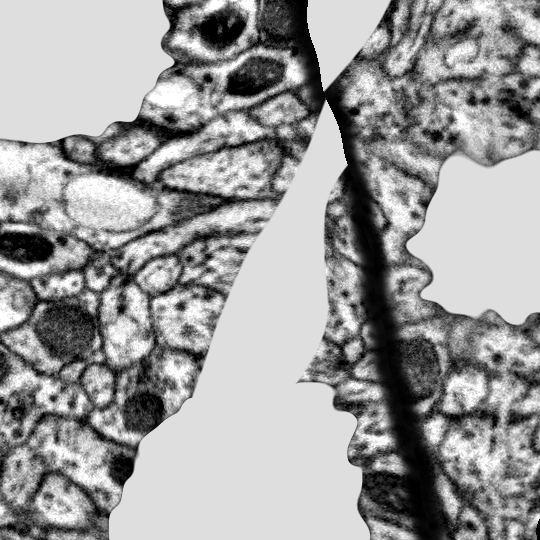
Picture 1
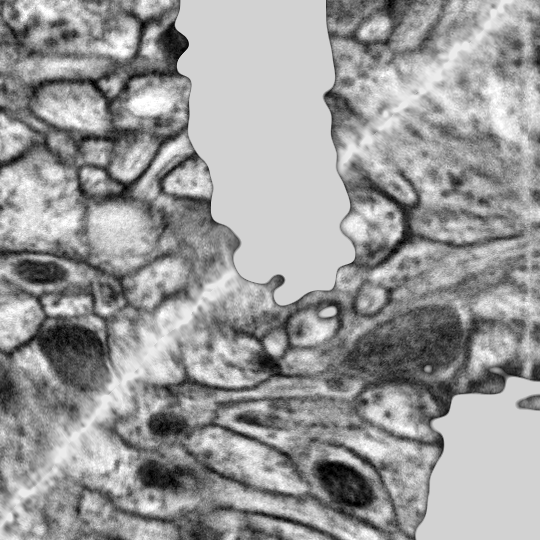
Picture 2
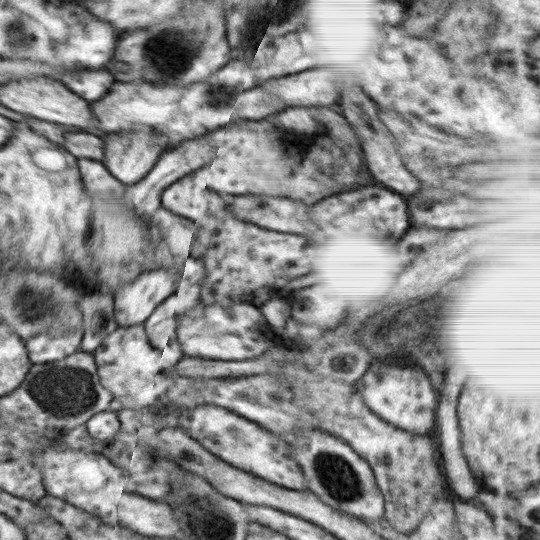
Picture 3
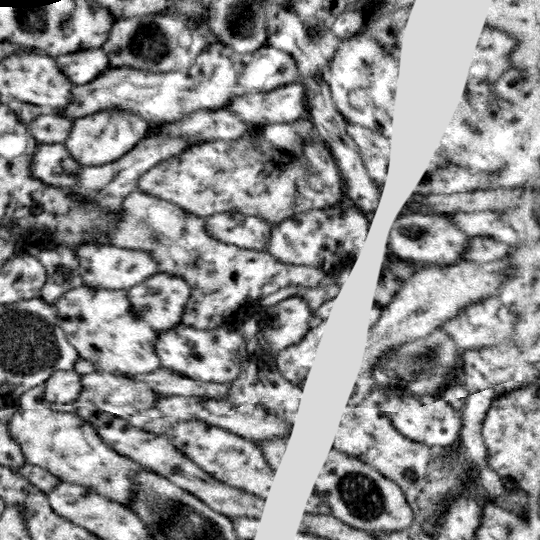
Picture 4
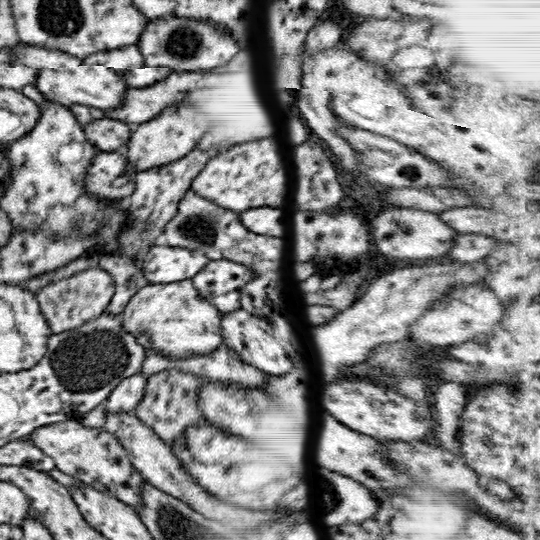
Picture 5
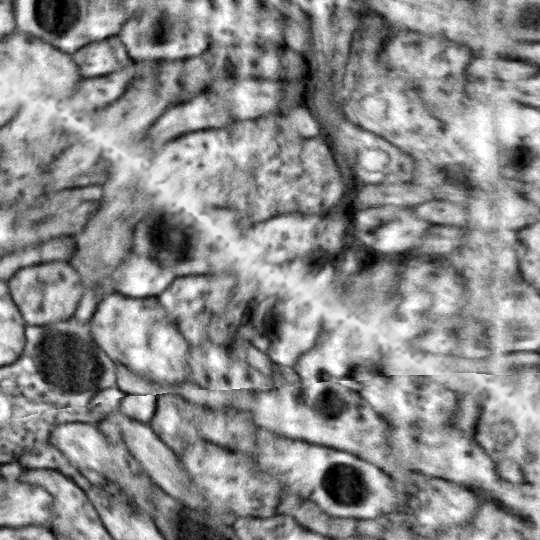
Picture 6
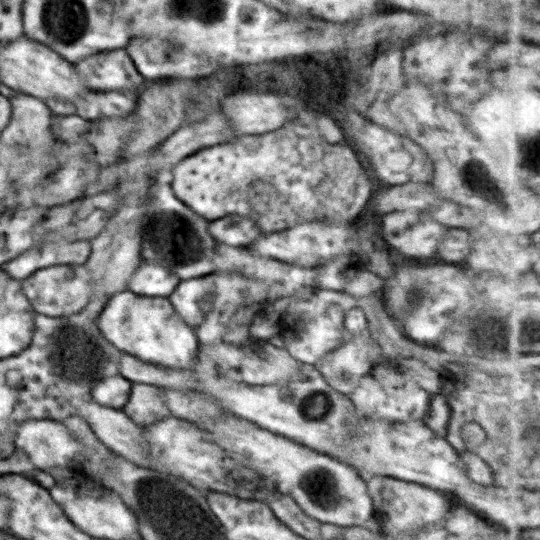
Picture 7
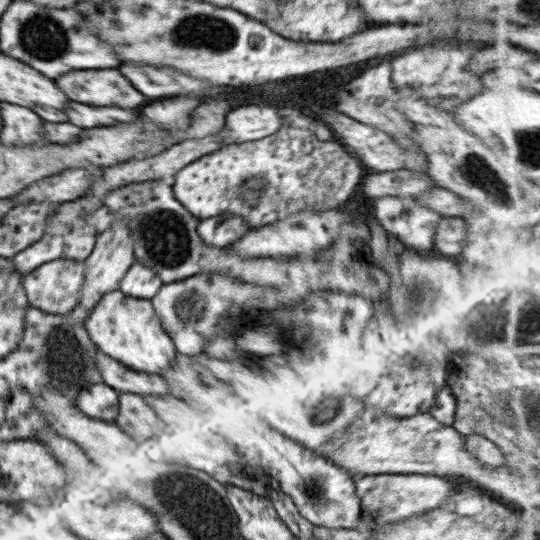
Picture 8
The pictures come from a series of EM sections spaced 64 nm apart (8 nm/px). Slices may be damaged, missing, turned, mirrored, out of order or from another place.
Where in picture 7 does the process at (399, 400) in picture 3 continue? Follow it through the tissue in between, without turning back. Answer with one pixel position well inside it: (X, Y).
(385, 395)

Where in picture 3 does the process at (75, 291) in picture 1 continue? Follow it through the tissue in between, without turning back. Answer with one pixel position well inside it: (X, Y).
(63, 339)

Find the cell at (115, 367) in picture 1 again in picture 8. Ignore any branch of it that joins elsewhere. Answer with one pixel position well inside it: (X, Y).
(133, 332)

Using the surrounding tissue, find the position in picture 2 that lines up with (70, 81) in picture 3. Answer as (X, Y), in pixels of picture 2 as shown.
(99, 78)

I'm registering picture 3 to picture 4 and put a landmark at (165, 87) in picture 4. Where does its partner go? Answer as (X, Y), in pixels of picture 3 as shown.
(183, 102)

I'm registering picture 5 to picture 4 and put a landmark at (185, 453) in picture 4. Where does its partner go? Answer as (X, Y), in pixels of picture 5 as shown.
(203, 478)

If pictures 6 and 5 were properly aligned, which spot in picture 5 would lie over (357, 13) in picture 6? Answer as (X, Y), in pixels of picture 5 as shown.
(313, 9)

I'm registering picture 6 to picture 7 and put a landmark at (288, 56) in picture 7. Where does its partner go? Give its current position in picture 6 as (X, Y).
(268, 42)

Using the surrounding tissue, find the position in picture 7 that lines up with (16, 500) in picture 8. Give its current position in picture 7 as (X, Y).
(29, 470)

